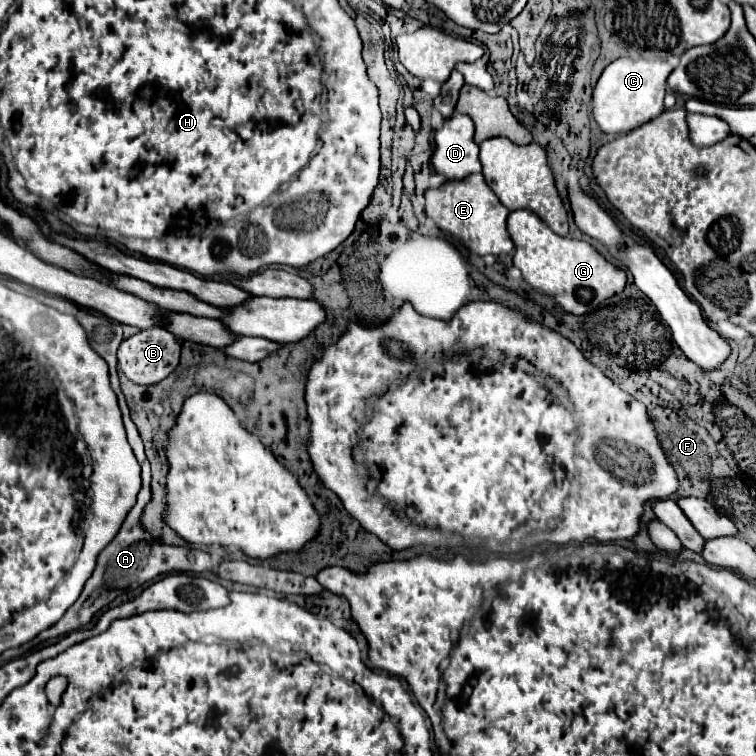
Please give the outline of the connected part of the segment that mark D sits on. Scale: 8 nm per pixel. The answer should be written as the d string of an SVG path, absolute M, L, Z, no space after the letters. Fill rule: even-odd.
M455 113L435 133L433 167L447 179L465 179L467 175L481 173L479 145L473 141L473 121L467 115Z

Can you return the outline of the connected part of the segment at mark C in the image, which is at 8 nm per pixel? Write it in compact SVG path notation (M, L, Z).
M617 59L599 77L593 89L593 115L605 133L627 133L663 111L665 83L673 67L661 59Z

